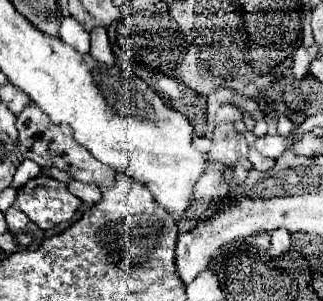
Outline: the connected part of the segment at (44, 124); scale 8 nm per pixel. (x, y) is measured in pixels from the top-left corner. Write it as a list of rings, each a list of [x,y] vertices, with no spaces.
[[[29,104],[19,114],[17,130],[19,130],[19,148],[21,148],[23,158],[29,158],[29,160],[37,162],[41,168],[51,168],[51,166],[59,168],[63,172],[69,172],[69,176],[73,176],[75,180],[89,182],[89,184],[95,184],[99,188],[113,186],[115,170],[101,164],[99,160],[95,160],[95,156],[87,148],[81,148],[81,144],[77,144],[77,140],[73,140],[73,134],[71,134],[69,126],[51,124],[47,120],[47,116],[35,104]]]

